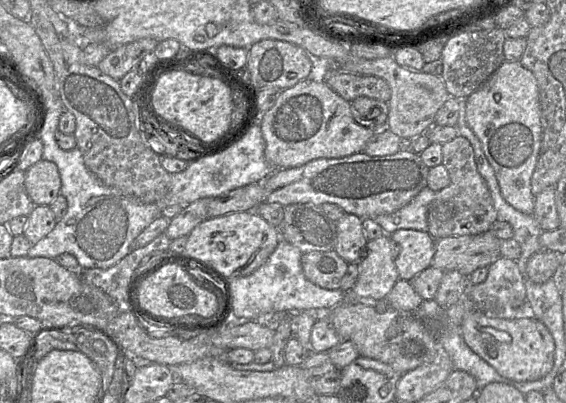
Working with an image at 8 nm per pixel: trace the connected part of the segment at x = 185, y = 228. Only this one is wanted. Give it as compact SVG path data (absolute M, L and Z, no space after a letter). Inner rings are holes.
M201 198L190 203L171 219L164 233L171 240L182 236L188 236L198 224L208 218L208 206L213 199L214 198Z

